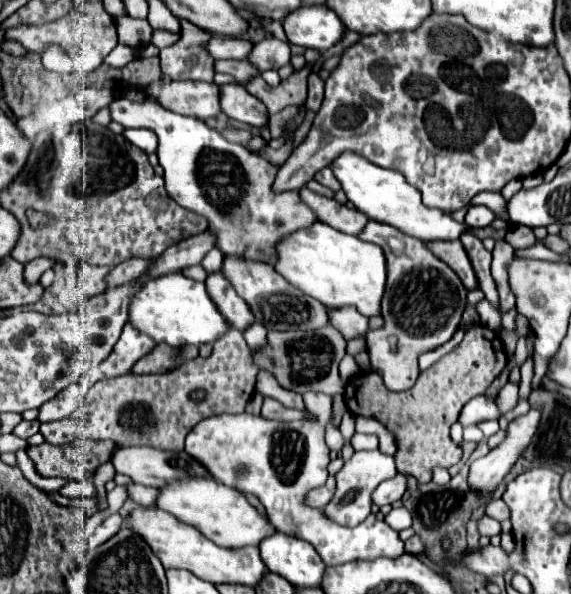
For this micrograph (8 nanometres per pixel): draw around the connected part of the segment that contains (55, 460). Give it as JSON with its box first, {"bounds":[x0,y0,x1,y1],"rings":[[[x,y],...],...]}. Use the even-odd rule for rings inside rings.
{"bounds":[28,439,110,481],"rings":[[[80,439],[68,445],[28,445],[28,457],[34,461],[36,473],[42,477],[64,477],[90,481],[96,467],[110,459],[110,441]]]}

